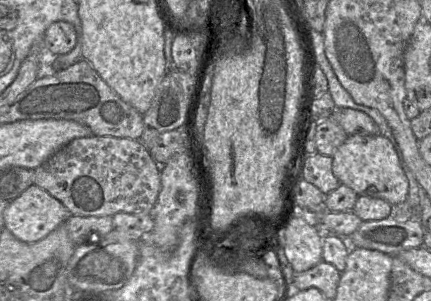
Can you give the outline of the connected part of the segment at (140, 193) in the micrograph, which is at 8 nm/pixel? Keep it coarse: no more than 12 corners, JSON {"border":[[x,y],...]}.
{"border":[[75,138],[34,169],[73,216],[150,214],[139,140]]}

